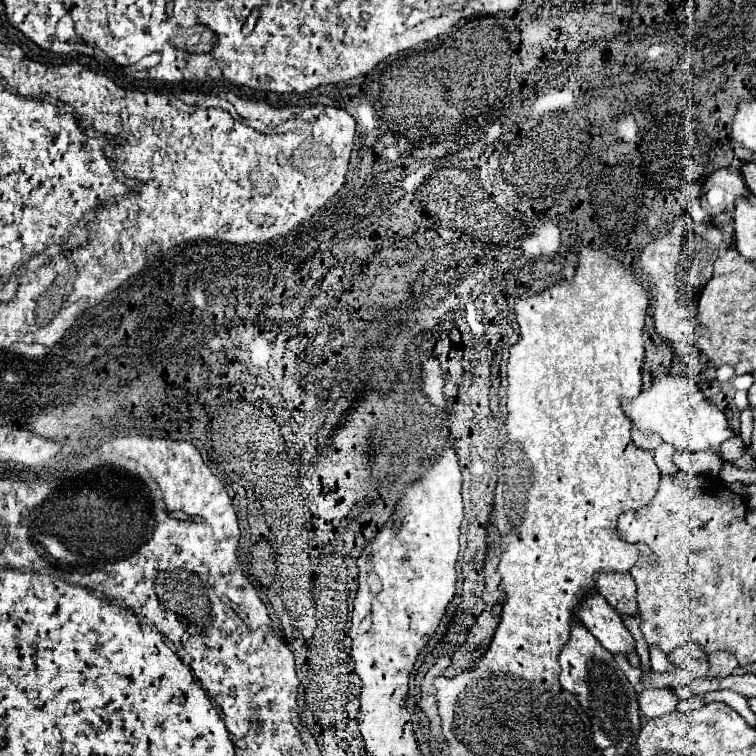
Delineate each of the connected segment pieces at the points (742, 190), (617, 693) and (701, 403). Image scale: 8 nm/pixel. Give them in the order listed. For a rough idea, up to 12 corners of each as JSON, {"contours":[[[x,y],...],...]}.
{"contours":[[[728,169],[702,183],[700,207],[716,217],[750,193],[742,177]],[[582,623],[560,653],[560,685],[590,713],[594,743],[624,755],[638,695]],[[668,371],[624,407],[674,449],[734,435],[698,381]]]}

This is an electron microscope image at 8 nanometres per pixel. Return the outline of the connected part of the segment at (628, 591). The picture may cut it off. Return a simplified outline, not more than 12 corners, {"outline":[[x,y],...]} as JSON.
{"outline":[[602,573],[596,589],[620,615],[634,615],[636,583],[630,573]]}

